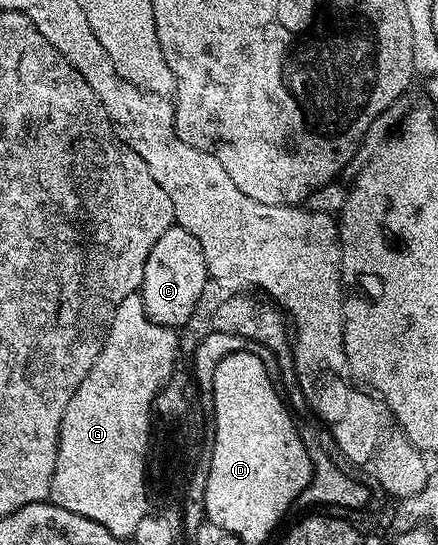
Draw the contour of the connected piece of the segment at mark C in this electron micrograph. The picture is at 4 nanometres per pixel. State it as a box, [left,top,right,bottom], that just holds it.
[140,223,206,327]

